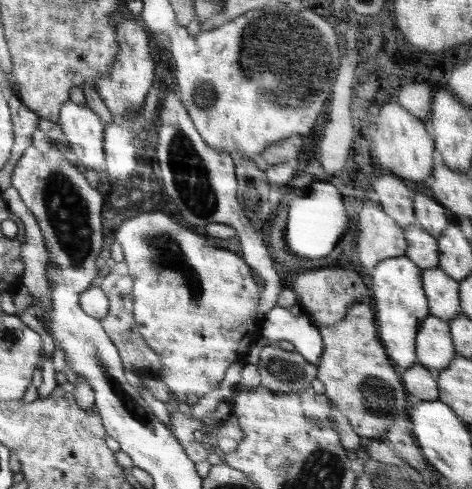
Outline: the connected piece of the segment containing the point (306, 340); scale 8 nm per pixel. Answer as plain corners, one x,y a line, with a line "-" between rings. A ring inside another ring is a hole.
277,305
261,320
261,338
267,339
270,345
277,346
280,341
287,341
307,362
319,364
323,340
316,324
306,314
295,316
289,308

